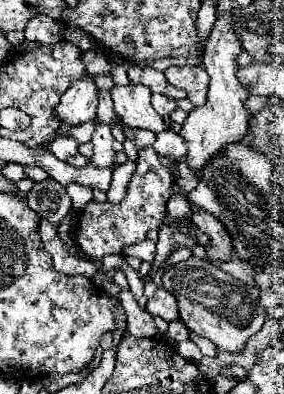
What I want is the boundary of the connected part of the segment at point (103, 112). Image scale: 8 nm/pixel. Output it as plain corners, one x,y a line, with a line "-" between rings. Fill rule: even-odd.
101,91
101,93
99,93
99,107
97,107
97,117
99,117
99,121
103,121
105,125
109,125
113,119
117,119
117,123
121,125
121,119
117,117
117,113
115,113
115,109
113,109
111,91

